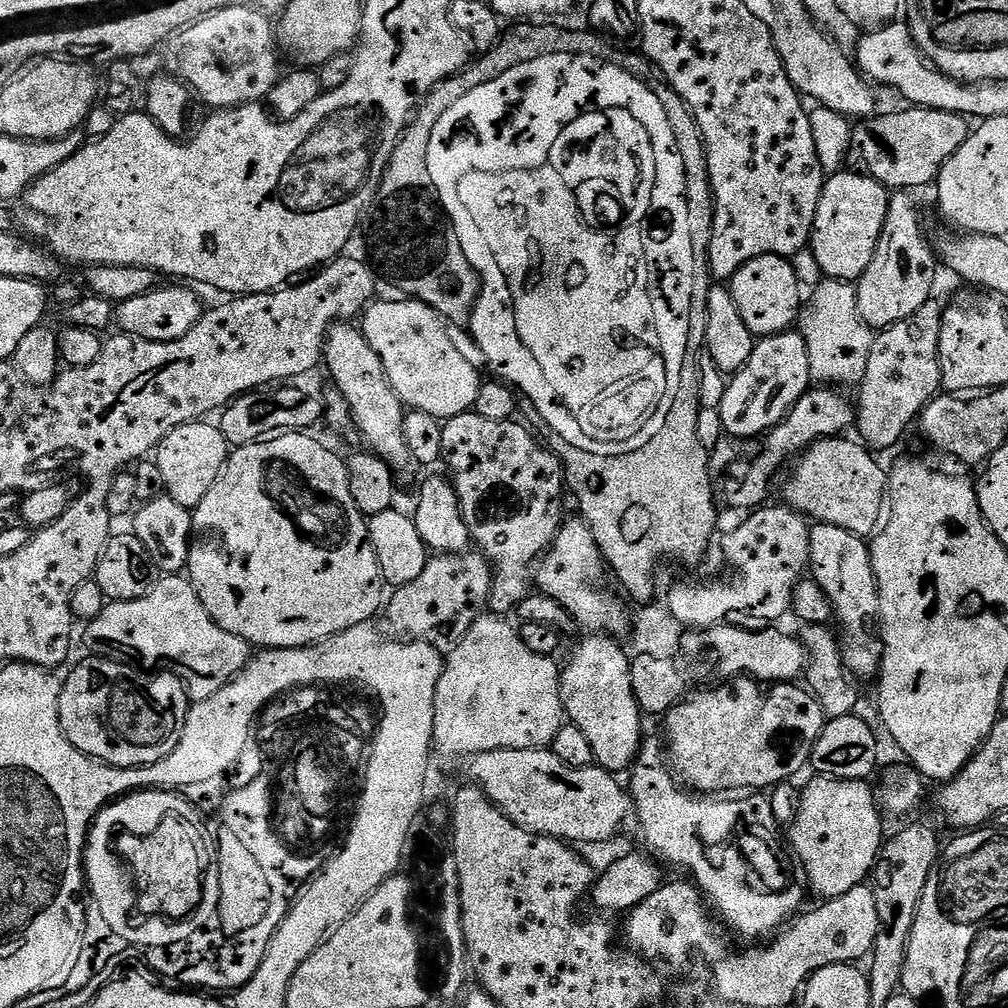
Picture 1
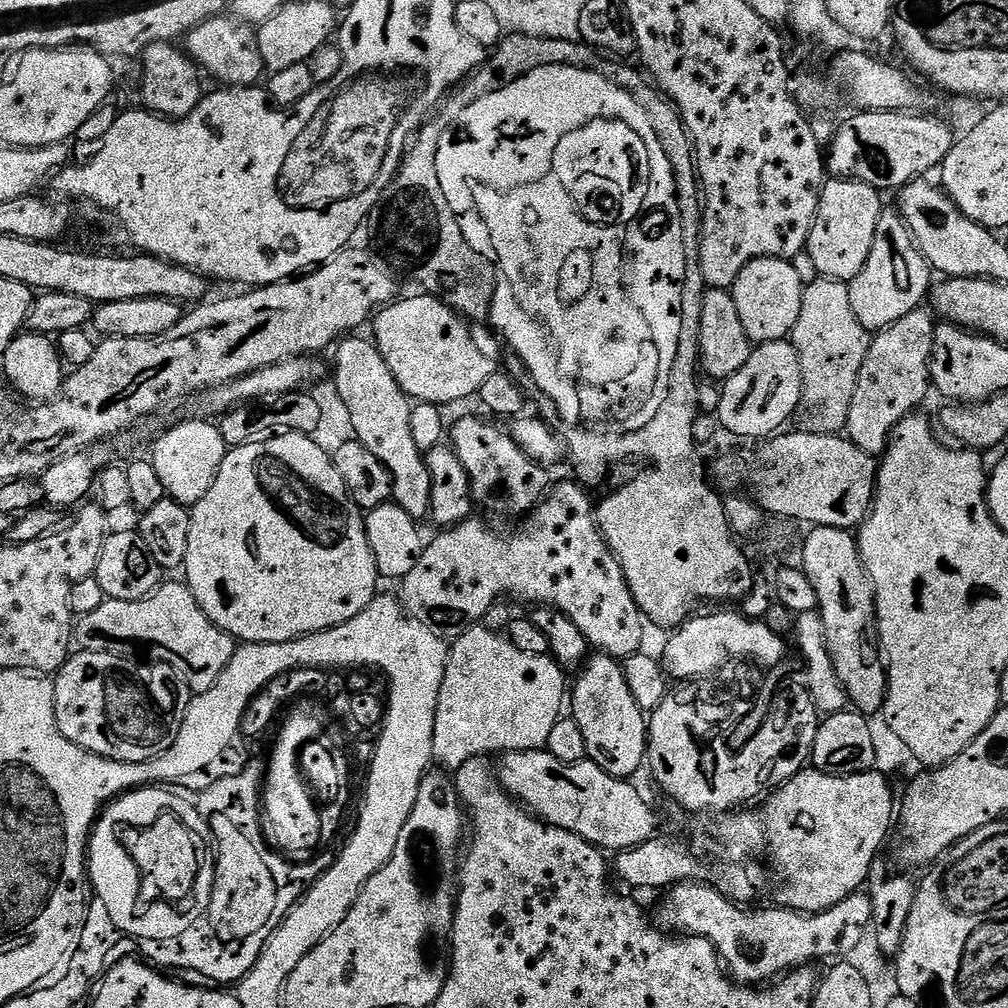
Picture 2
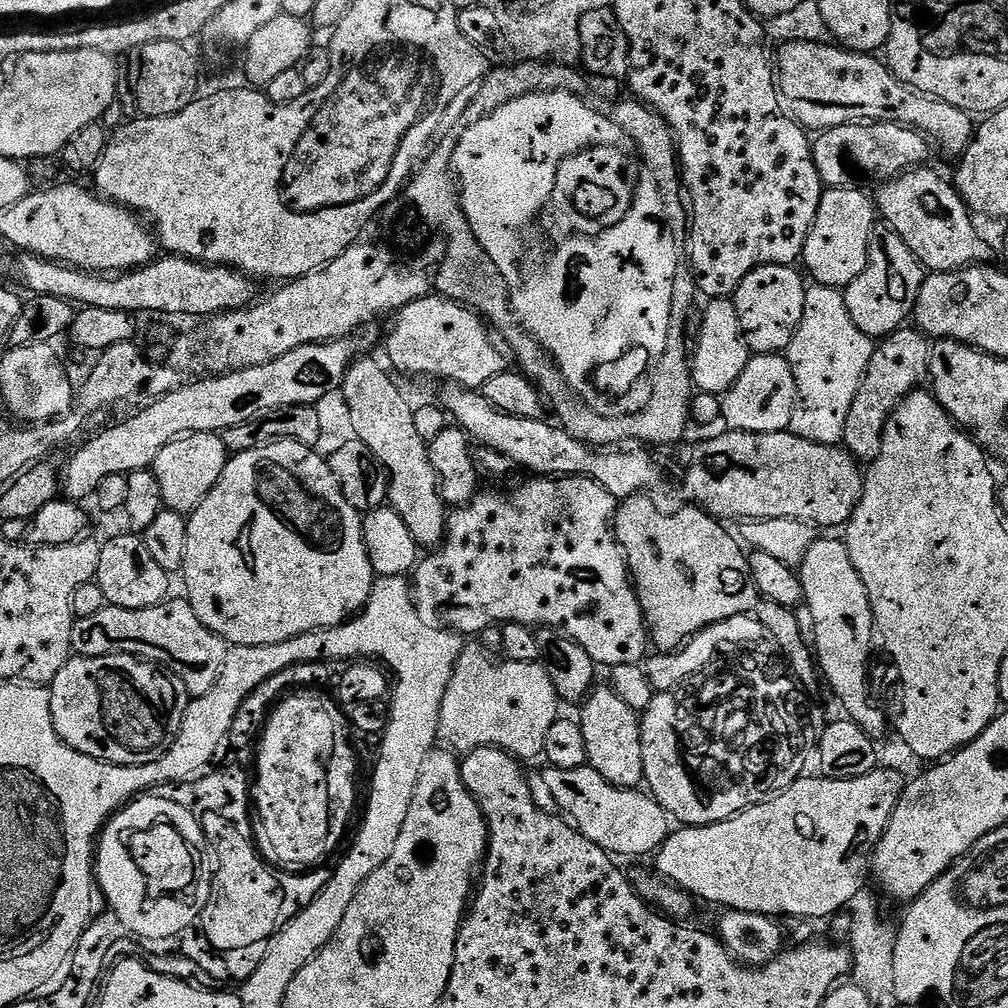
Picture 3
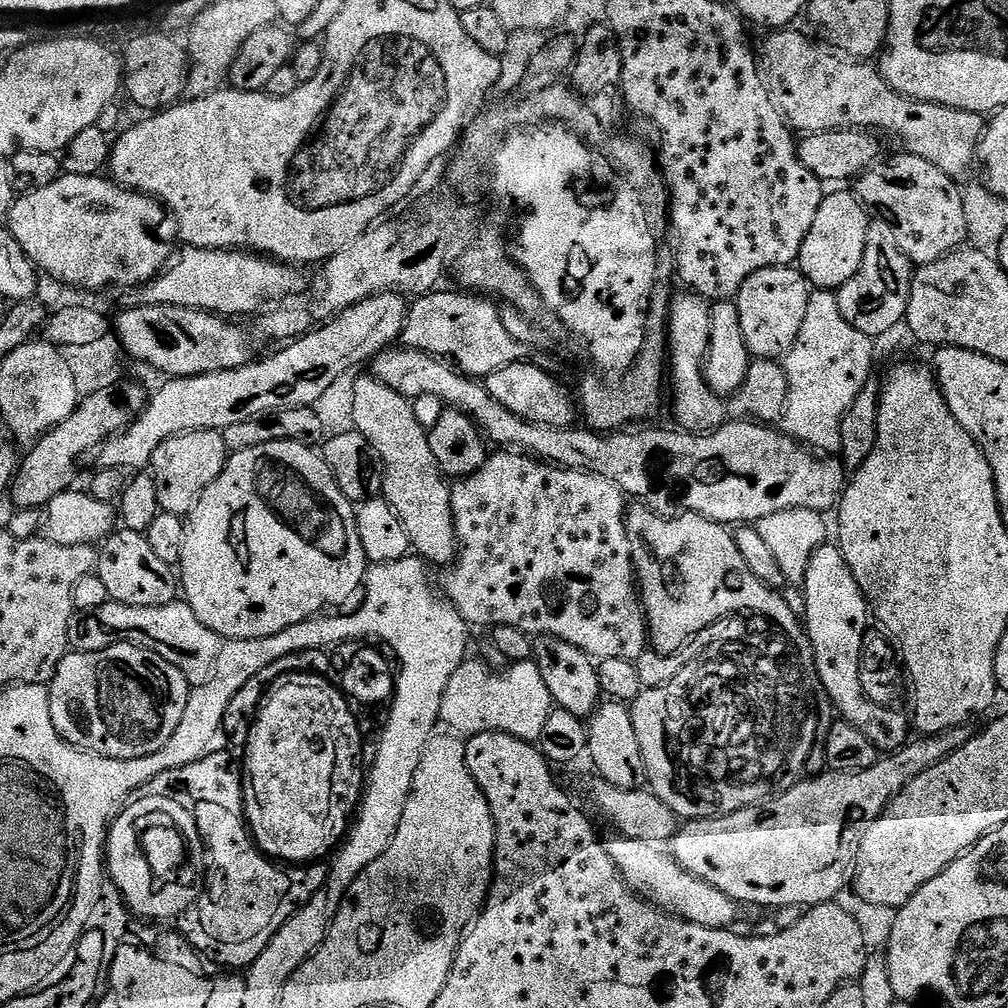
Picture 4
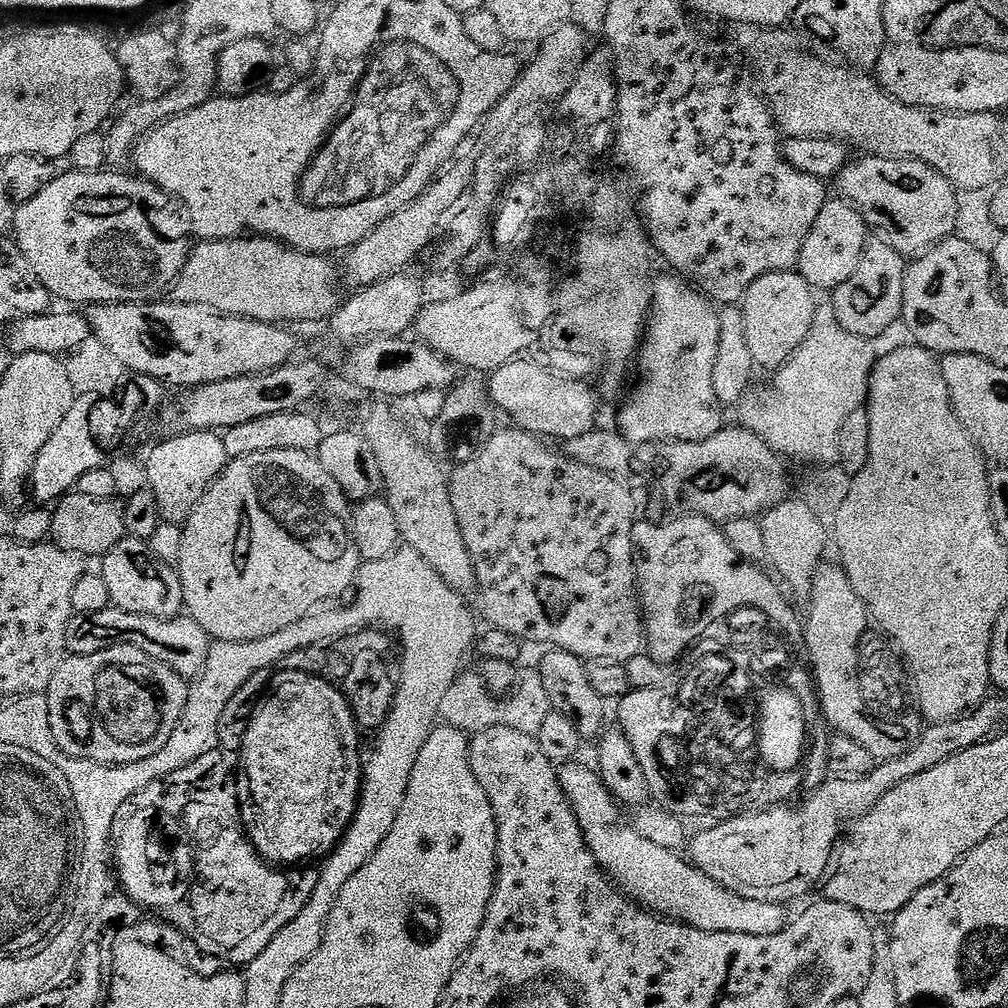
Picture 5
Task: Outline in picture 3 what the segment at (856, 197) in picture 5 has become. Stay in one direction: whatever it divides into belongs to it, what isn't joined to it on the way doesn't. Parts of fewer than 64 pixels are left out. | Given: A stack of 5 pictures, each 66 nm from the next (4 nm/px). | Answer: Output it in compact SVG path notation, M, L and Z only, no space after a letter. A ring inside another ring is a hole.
M928 166L909 171L883 181L874 192L874 203L879 219L892 228L910 246L921 265L929 273L952 272L974 263L983 263L992 250L980 240L971 209L961 198L951 181L944 180Z

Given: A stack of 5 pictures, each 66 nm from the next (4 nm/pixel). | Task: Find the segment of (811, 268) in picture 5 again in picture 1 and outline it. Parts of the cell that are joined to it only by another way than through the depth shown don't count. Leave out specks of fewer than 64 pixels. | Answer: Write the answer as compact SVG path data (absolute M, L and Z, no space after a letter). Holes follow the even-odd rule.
M841 170L825 179L812 227L810 253L827 279L859 281L874 258L886 222L889 195L889 189L874 177L861 175L855 170Z

